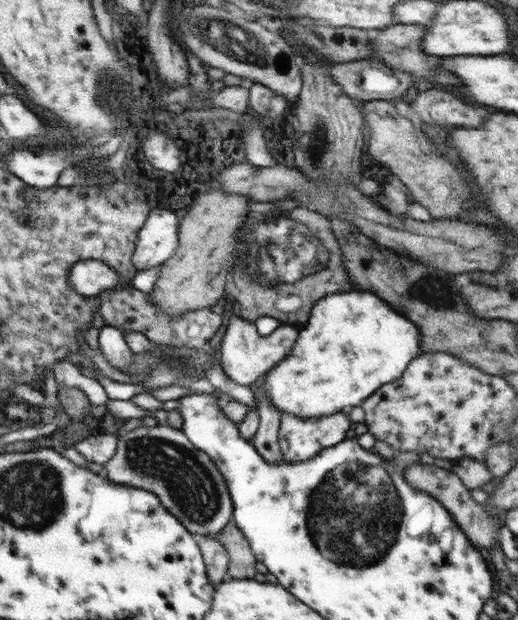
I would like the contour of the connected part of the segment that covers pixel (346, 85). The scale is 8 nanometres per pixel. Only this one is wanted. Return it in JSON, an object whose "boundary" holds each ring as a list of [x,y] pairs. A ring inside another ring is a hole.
{"boundary":[[[367,58],[331,64],[329,76],[347,96],[360,102],[405,97],[405,92],[415,82],[411,74],[391,70],[381,60]]]}

